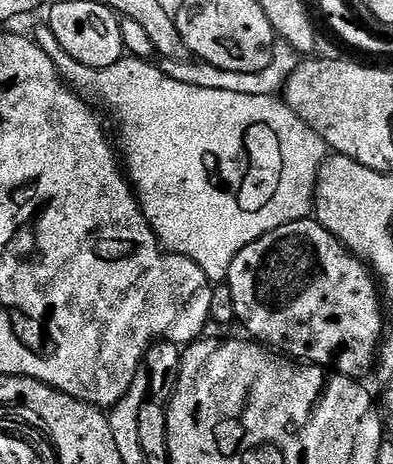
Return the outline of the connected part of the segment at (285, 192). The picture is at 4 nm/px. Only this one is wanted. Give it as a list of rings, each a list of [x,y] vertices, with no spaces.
[[[42,28],[37,32],[34,31],[33,37],[37,45],[49,56],[49,60],[53,60],[60,78],[68,86],[84,95],[92,94],[93,97],[100,98],[111,109],[111,114],[115,117],[115,126],[119,129],[117,150],[121,155],[122,165],[125,167],[125,173],[135,191],[135,196],[139,200],[143,215],[147,217],[148,224],[151,225],[153,232],[159,238],[159,245],[166,253],[180,254],[193,259],[201,268],[201,272],[205,272],[208,282],[212,284],[226,283],[233,260],[237,260],[241,251],[249,248],[249,244],[253,244],[261,236],[265,236],[285,224],[301,222],[312,217],[317,176],[321,164],[329,157],[329,151],[321,140],[321,136],[317,136],[317,132],[313,132],[313,128],[309,128],[309,124],[305,124],[305,120],[301,120],[301,116],[297,116],[297,112],[289,109],[282,97],[270,94],[241,96],[241,92],[213,92],[213,88],[197,88],[189,84],[177,84],[177,80],[169,80],[169,76],[165,76],[165,72],[158,65],[150,66],[153,65],[150,61],[130,56],[124,56],[119,62],[107,68],[91,70],[69,56],[69,53],[61,48],[61,44],[57,42],[56,37],[51,34],[49,29]]]

